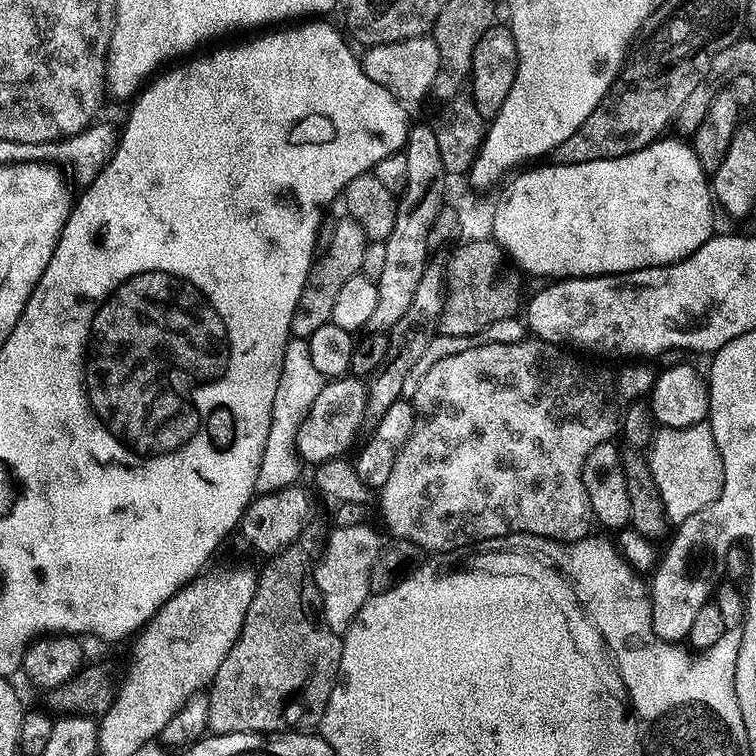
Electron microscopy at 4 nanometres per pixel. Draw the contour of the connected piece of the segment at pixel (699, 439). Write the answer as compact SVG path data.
M706 422L682 429L661 427L653 435L646 459L669 523L681 524L702 510L703 506L716 500L724 485L722 458L712 428Z

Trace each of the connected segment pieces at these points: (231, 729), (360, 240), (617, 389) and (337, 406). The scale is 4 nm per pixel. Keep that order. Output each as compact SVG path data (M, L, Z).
M301 546L285 548L283 552L277 552L267 561L264 569L259 569L254 598L250 598L250 610L246 610L246 618L242 622L242 630L238 634L238 642L226 654L222 666L218 666L218 674L212 679L209 695L209 720L208 727L217 736L222 734L234 734L235 732L259 732L261 734L283 734L285 732L303 733L312 730L319 725L322 714L326 710L326 702L332 693L332 687L337 682L342 662L342 646L344 645L341 633L330 630L330 626L324 623L321 613L318 611L320 604L320 591L316 585L316 573L314 571L313 557L308 557L308 552Z
M343 218L332 228L332 237L328 240L328 249L313 263L308 273L308 281L302 290L302 298L298 298L298 306L292 319L292 336L307 338L314 330L332 323L334 301L342 290L342 285L350 278L361 275L362 257L366 254L366 246L370 243L366 230L358 226L350 218Z
M526 338L514 344L476 343L450 358L442 358L442 362L434 362L434 366L430 366L430 371L422 377L422 382L418 382L416 393L410 398L412 408L416 411L414 430L406 446L400 451L390 478L386 478L386 482L378 490L378 504L380 500L384 520L393 532L391 535L414 542L428 554L456 552L459 548L471 549L478 542L510 534L545 536L547 540L561 540L563 544L573 544L576 540L584 539L593 531L594 521L590 498L586 498L586 486L582 486L582 466L594 446L609 443L613 439L612 435L621 431L622 410L651 391L657 373L651 372L644 362L621 363L617 372L612 368L591 368L590 365L567 356L572 354L563 347L535 338Z
M351 374L329 379L325 383L297 432L296 455L305 465L306 463L312 464L311 466L327 464L330 460L339 460L348 454L344 452L353 451L357 443L356 435L364 424L364 418L369 415L368 387L363 379Z

